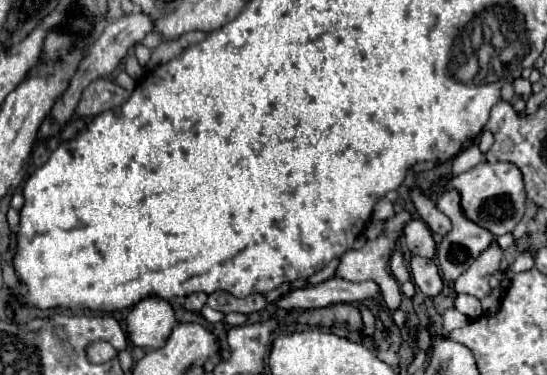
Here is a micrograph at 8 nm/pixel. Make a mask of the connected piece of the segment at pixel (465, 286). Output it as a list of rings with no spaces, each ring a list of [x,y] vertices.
[[[493,242],[485,252],[479,254],[479,258],[469,266],[469,270],[461,274],[461,278],[457,278],[455,290],[473,294],[479,300],[485,298],[489,294],[489,278],[493,272],[499,270],[501,258],[503,258],[503,250],[497,242]]]

